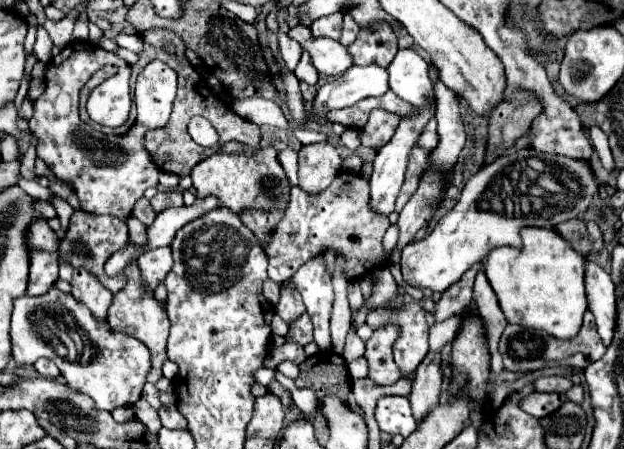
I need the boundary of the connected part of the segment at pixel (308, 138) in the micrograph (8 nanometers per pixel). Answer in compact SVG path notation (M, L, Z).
M296 127L296 129L292 129L292 133L298 137L298 141L302 143L302 145L306 145L306 143L314 143L314 139L328 139L324 133L316 133L316 131L308 131L308 129L300 129L300 127Z

